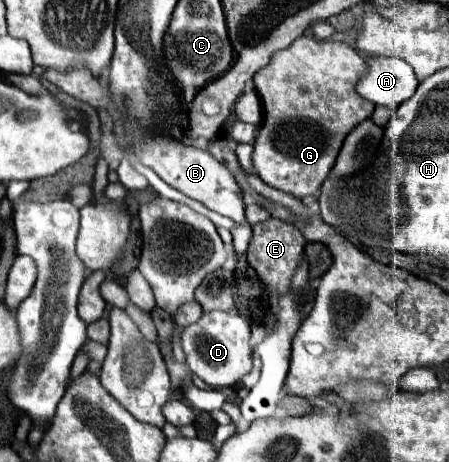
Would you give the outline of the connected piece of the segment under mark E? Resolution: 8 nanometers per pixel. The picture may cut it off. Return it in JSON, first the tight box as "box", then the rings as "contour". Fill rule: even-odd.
{"box":[247,219,307,295],"contour":[[[267,219],[263,223],[253,225],[253,237],[247,249],[247,263],[251,269],[255,269],[257,277],[263,281],[265,285],[265,293],[271,295],[285,295],[289,291],[291,285],[291,277],[295,275],[301,259],[303,259],[303,247],[305,247],[307,239],[301,235],[301,231],[281,219]]]}

